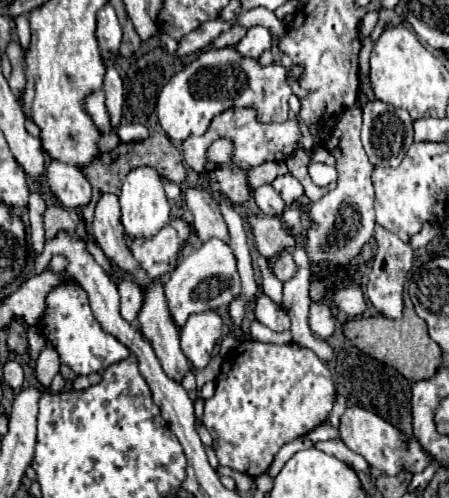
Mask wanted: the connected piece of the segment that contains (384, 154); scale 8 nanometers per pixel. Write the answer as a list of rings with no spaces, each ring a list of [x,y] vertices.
[[[368,100],[364,106],[364,124],[362,124],[362,144],[364,150],[374,166],[390,166],[396,168],[408,148],[414,142],[414,130],[412,130],[412,118],[406,110],[394,108],[392,104],[380,102],[380,100]]]

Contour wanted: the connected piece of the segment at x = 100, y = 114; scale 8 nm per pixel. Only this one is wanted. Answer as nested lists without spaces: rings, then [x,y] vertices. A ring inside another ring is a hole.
[[[104,90],[90,92],[86,96],[86,100],[84,100],[84,106],[86,106],[86,112],[90,114],[94,126],[102,134],[110,134],[112,126],[110,126],[110,114],[108,114],[108,108],[106,108],[106,94],[104,94]]]

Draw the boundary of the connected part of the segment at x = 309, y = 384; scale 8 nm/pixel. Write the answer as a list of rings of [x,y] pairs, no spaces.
[[[242,340],[226,354],[222,370],[216,378],[216,394],[204,402],[204,426],[214,438],[212,448],[222,466],[228,466],[250,478],[258,478],[270,468],[274,456],[286,442],[304,436],[326,422],[334,406],[334,398],[336,386],[328,364],[312,350],[300,348],[298,344],[278,346],[256,340]]]

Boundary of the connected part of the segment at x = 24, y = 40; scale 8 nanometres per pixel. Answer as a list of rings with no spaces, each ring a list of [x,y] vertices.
[[[18,16],[14,20],[16,24],[16,30],[18,30],[18,36],[20,36],[20,44],[22,44],[22,50],[26,52],[30,48],[30,24],[28,24],[28,16]]]

